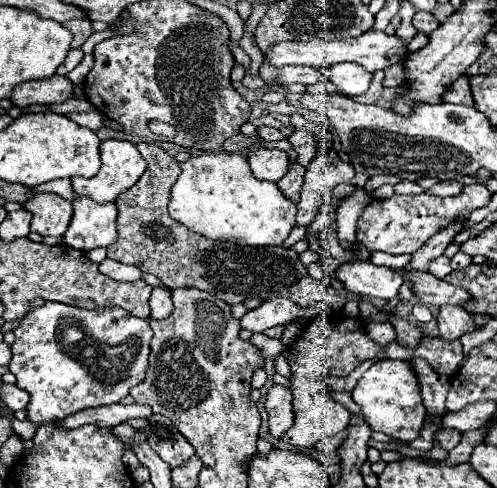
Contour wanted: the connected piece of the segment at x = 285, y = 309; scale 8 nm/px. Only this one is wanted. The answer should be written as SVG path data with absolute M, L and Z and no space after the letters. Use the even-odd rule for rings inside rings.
M274 298L274 300L266 300L262 306L258 306L254 310L248 310L242 316L240 324L242 324L242 328L250 330L252 334L258 334L272 326L286 324L288 320L298 320L302 316L316 318L322 312L332 312L332 309L328 304L322 302L317 302L316 306L312 306L312 308L300 308L288 298Z

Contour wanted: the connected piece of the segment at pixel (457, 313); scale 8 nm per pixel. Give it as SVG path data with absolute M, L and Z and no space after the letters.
M444 306L440 308L440 314L438 314L438 328L442 338L454 340L454 338L460 338L464 332L470 332L474 324L472 324L472 316L464 308Z

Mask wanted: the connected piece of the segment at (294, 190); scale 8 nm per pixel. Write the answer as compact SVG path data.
M290 164L288 172L282 176L282 180L278 180L278 188L280 192L292 200L294 204L300 200L300 188L304 184L304 168L300 164Z

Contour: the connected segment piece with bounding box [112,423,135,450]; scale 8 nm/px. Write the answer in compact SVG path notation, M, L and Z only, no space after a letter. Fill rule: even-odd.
M122 423L113 428L112 433L120 438L122 444L124 444L124 448L126 450L132 450L132 437L134 435L135 429L126 423Z

